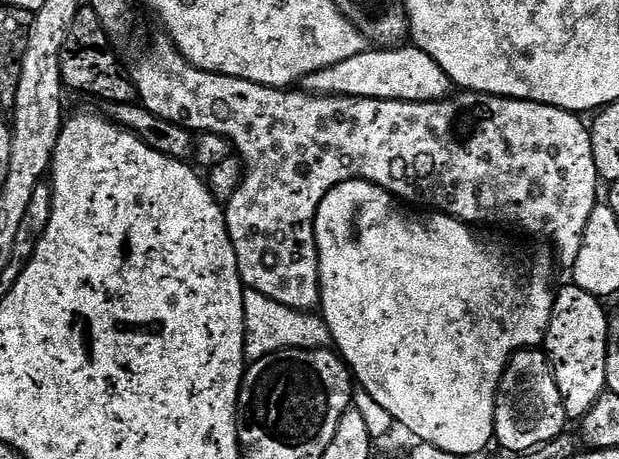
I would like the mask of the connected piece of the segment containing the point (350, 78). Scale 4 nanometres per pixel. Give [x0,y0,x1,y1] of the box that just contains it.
[302,45,450,103]

